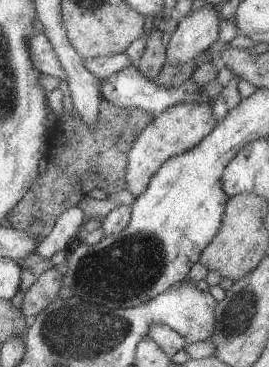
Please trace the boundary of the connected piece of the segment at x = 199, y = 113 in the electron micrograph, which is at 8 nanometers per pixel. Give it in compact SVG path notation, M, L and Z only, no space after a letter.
M210 101L181 102L154 115L152 120L138 133L127 154L125 179L126 189L134 197L141 195L151 176L170 157L195 147L216 124Z

